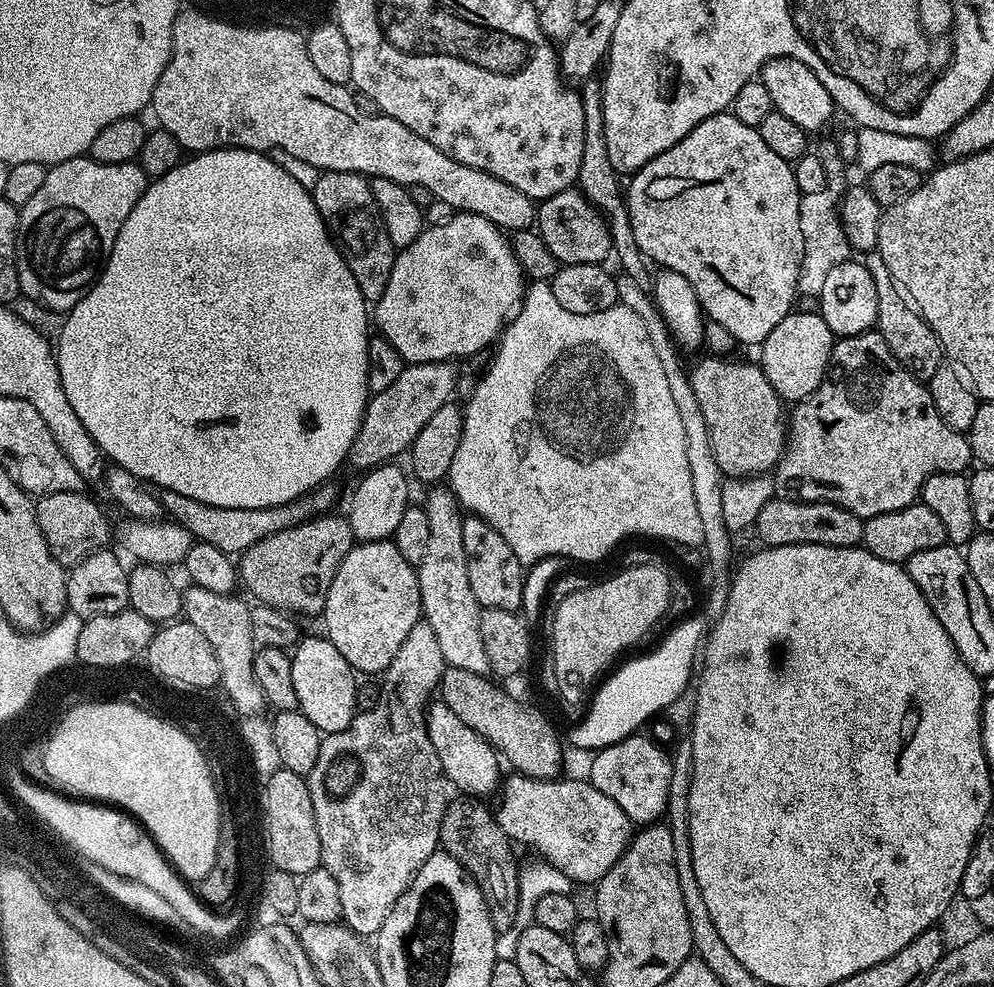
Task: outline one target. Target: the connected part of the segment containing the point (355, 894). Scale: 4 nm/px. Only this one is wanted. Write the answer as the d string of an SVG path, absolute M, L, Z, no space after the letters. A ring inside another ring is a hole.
M422 618L410 629L410 634L406 634L406 642L402 642L398 654L394 654L394 662L390 662L390 666L382 673L379 681L380 697L376 705L365 712L357 711L346 730L329 732L321 739L318 754L332 752L334 756L344 748L352 750L354 742L372 742L372 760L376 760L376 756L380 756L382 760L382 768L378 772L380 778L376 778L374 770L372 780L376 784L368 784L374 792L374 810L368 812L346 808L362 800L358 796L366 796L364 790L356 792L356 796L336 806L326 806L328 802L320 802L318 796L322 794L316 792L316 778L320 776L316 772L322 772L324 756L318 756L318 762L314 762L314 770L310 770L306 777L310 798L314 802L314 820L318 822L318 838L322 842L322 867L330 870L330 874L334 874L338 882L343 923L361 938L375 937L382 922L390 918L390 910L394 910L398 898L404 896L404 891L418 874L418 870L422 870L426 858L430 858L440 848L440 823L450 799L450 785L448 775L442 770L442 762L438 762L438 754L430 742L424 714L434 693L439 689L445 667L438 638L435 637L434 630L430 630L428 621Z

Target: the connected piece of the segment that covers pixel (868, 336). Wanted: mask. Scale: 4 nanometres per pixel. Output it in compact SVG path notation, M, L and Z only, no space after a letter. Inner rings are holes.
M876 330L837 339L832 346L832 363L828 365L827 379L818 386L818 390L814 390L814 394L810 394L806 399L799 401L793 408L796 409L793 412L791 409L790 419L786 424L784 452L780 455L780 461L776 463L774 469L775 499L777 500L824 502L850 510L854 515L861 518L877 516L894 510L902 510L906 506L917 503L926 478L930 478L939 472L963 473L964 467L970 462L973 463L974 460L967 435L946 426L946 422L942 422L942 418L934 406L934 398L928 393L927 387L921 381L914 379L912 373L904 369L898 362L898 358L894 358L894 354L890 354L890 346L886 346L886 342Z

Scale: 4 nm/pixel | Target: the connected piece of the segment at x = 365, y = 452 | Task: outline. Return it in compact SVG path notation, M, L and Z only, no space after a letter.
M426 362L410 364L404 367L402 374L386 390L375 393L369 399L368 408L362 418L362 426L348 451L347 463L359 470L371 470L380 464L395 461L411 449L418 430L430 422L430 417L453 399L452 391L456 388L455 363Z

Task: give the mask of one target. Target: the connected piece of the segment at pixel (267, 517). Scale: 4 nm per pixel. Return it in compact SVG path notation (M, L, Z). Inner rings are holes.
M321 486L312 489L307 496L299 500L291 500L269 508L235 508L234 506L210 506L208 503L190 499L174 490L159 491L160 504L165 513L177 524L184 526L201 543L214 546L224 553L242 554L254 542L266 538L275 532L281 532L295 524L302 524L309 519L310 514L324 514L336 500L336 492L332 486Z

